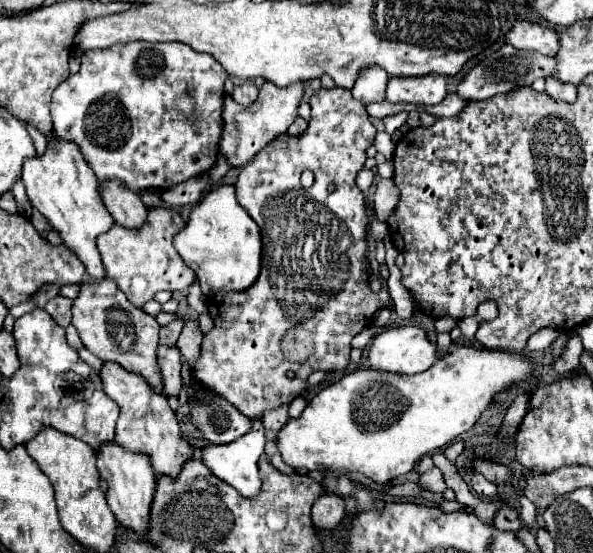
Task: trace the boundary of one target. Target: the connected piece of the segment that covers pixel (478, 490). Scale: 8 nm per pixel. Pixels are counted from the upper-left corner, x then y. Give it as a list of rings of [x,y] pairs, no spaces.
[[[477,472],[472,474],[472,489],[476,494],[483,497],[499,495],[498,487]]]

